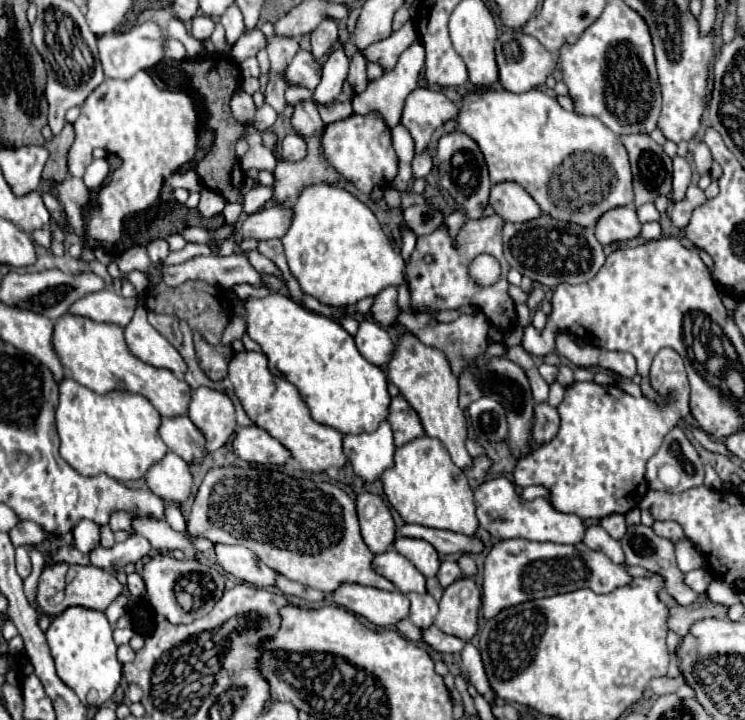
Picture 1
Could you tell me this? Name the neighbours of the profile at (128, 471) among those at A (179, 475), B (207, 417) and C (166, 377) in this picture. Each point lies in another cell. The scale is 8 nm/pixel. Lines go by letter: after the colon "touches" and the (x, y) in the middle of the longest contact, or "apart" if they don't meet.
A: touches (153, 465)
B: apart
C: touches (116, 390)

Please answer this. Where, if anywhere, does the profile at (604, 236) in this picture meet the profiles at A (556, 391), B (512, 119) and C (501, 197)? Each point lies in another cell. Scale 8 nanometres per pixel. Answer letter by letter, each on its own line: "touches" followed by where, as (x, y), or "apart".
A: apart
B: touches (608, 211)
C: apart

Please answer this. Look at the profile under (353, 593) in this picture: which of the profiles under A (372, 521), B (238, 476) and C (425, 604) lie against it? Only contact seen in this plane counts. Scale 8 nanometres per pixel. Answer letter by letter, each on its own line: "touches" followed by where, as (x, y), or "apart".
A: apart
B: touches (362, 585)
C: touches (410, 605)

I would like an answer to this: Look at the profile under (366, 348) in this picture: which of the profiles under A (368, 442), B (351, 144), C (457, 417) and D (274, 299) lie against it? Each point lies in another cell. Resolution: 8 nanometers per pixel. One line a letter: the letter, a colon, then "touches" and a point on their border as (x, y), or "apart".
A: apart
B: apart
C: touches (390, 355)
D: touches (363, 355)

